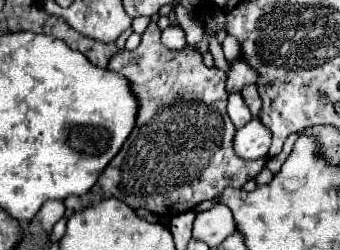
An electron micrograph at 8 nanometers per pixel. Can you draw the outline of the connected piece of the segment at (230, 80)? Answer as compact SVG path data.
M243 56L235 62L229 64L229 70L225 72L227 74L227 92L229 94L235 94L235 92L241 92L247 84L257 84L259 82L259 72L255 68L251 68Z

